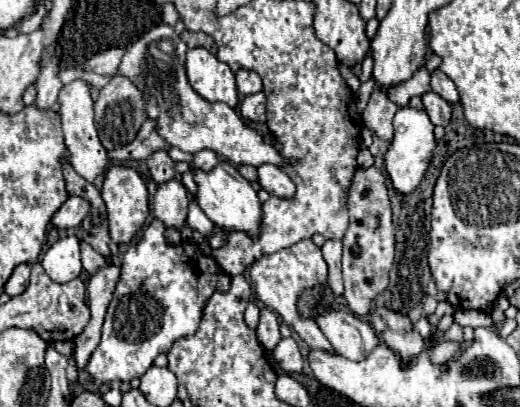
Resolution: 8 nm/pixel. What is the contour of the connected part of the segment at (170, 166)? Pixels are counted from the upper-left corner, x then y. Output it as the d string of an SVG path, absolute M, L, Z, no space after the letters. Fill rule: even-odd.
M158 150L154 152L150 158L148 158L148 168L150 168L150 174L154 178L154 182L160 186L168 180L172 180L176 176L176 170L174 170L174 162L172 158L168 156L166 150Z

